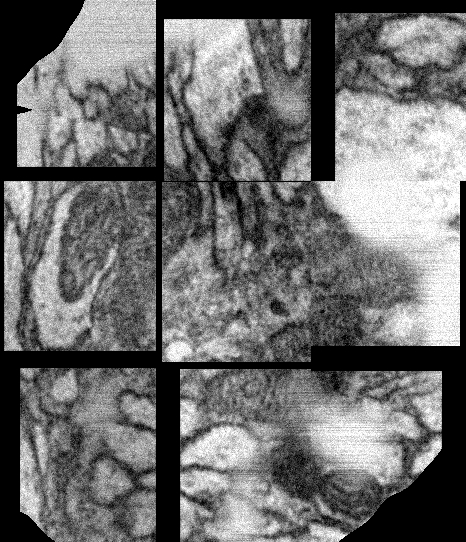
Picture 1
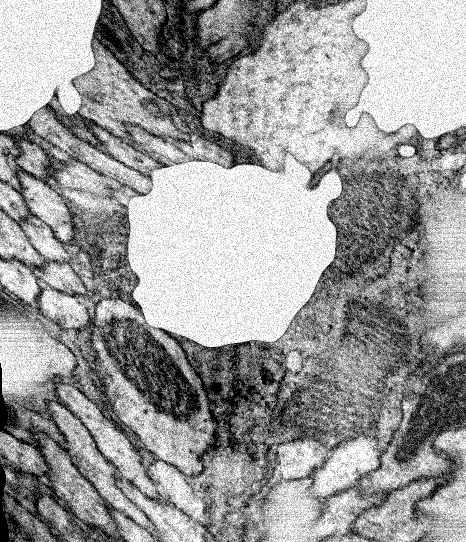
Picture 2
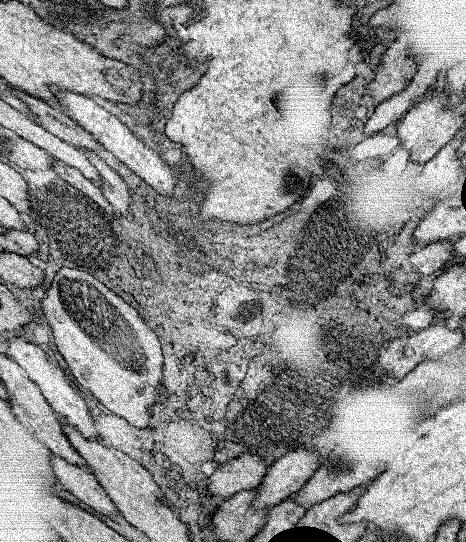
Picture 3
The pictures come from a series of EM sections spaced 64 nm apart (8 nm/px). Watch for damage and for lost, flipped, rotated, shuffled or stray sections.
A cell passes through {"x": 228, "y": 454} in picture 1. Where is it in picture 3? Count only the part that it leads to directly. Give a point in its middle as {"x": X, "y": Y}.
{"x": 287, "y": 475}

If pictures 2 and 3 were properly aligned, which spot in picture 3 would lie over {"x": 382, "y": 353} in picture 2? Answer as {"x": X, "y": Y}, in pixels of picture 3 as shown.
{"x": 349, "y": 360}

